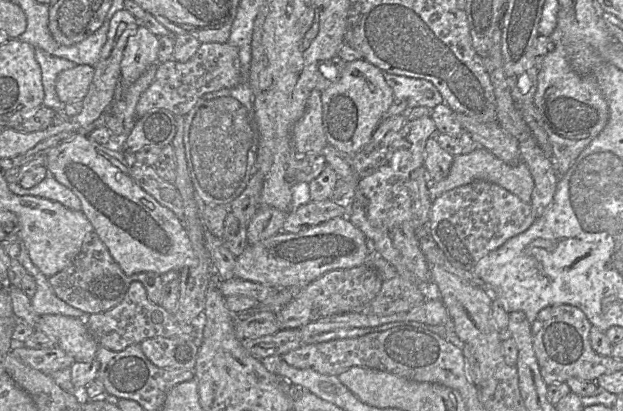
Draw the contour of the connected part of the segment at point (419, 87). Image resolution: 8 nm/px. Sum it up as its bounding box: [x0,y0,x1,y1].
[383,73,443,109]

